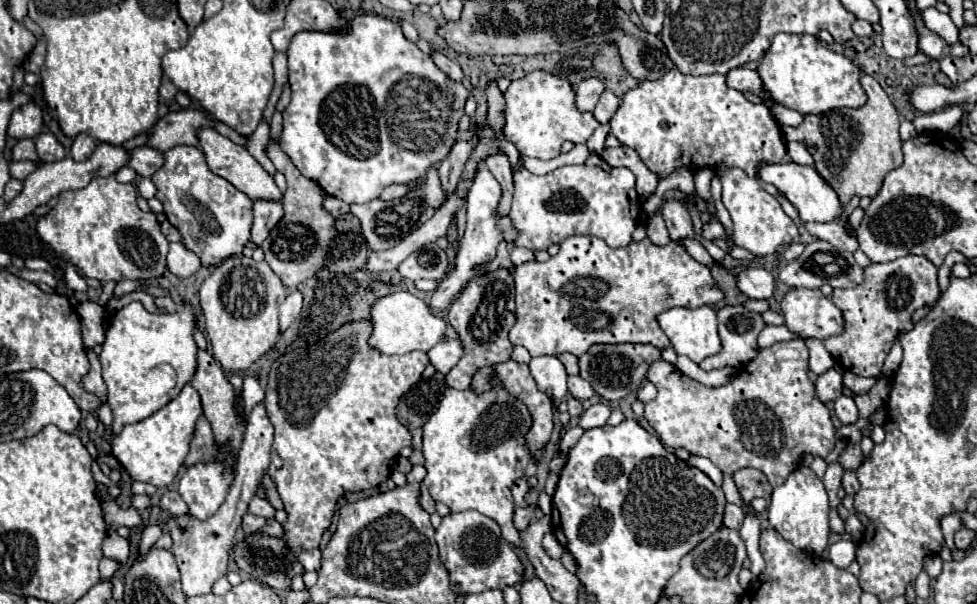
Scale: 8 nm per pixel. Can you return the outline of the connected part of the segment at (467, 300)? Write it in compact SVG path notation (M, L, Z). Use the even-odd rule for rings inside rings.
M496 269L486 275L478 275L468 281L464 291L450 307L448 323L456 329L460 341L464 341L464 357L448 371L446 385L452 389L468 389L476 369L508 361L512 355L512 343L508 331L516 323L514 315L514 277L506 269Z

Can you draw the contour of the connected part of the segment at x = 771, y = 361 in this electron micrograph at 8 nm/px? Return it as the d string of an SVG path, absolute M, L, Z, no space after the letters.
M800 339L782 341L760 349L752 359L752 373L740 371L740 375L722 387L706 387L662 359L650 365L646 379L656 385L658 395L654 401L644 405L644 417L658 433L660 441L668 449L684 447L692 455L708 457L722 473L732 475L738 469L754 467L760 469L776 487L782 485L786 477L800 465L802 455L810 453L826 457L834 449L836 427L832 425L828 407L816 397L816 387L808 377L808 347Z

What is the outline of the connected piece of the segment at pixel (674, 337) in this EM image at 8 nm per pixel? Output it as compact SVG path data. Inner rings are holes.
M708 305L696 309L672 307L660 313L658 323L670 339L674 351L690 357L694 363L700 363L720 351L716 311Z

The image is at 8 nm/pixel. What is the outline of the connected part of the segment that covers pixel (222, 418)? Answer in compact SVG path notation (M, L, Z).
M198 349L198 367L196 367L196 373L194 373L190 385L198 391L198 395L200 395L200 399L202 399L202 409L204 409L206 419L208 419L210 425L212 425L212 431L214 431L216 441L218 441L218 443L230 441L230 443L232 443L232 449L234 449L234 453L236 453L238 447L242 445L244 423L242 423L242 419L240 419L240 417L236 415L236 411L234 411L234 391L232 391L232 385L230 385L230 381L226 379L222 367L214 367L214 357L212 357L208 351Z

